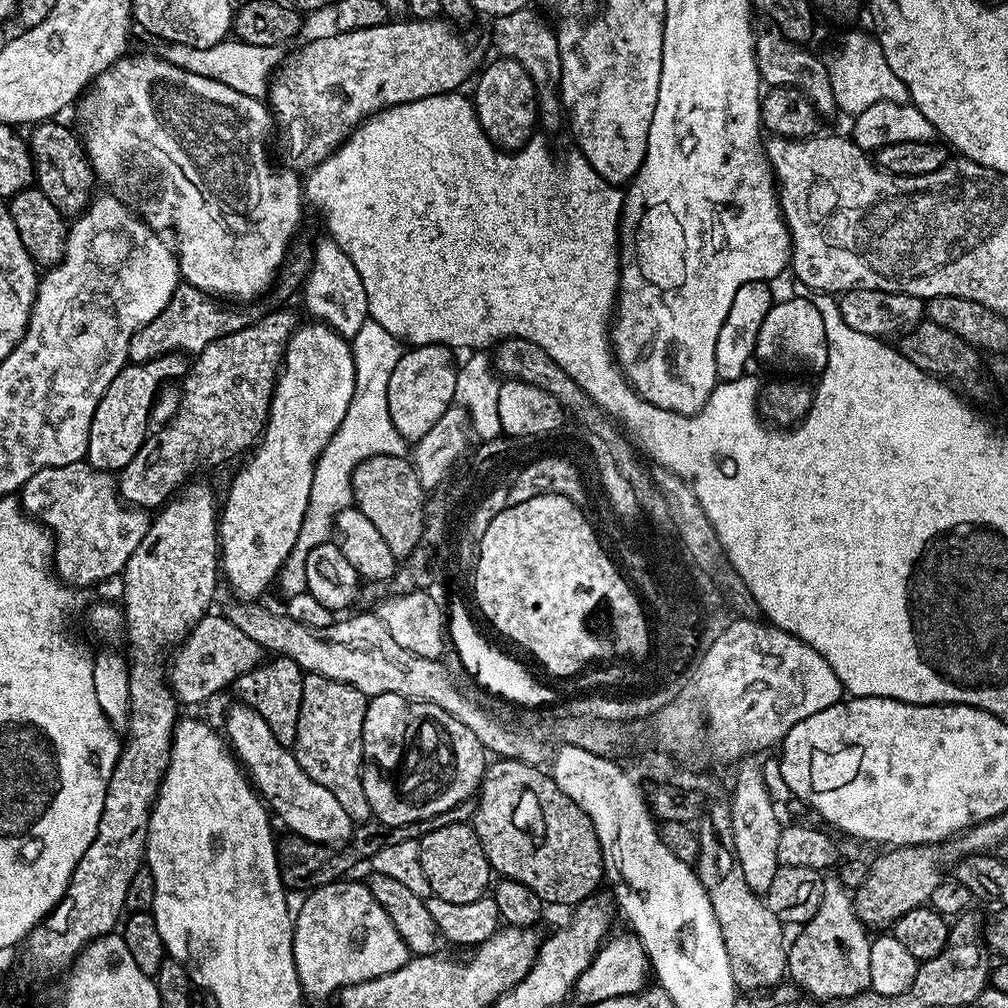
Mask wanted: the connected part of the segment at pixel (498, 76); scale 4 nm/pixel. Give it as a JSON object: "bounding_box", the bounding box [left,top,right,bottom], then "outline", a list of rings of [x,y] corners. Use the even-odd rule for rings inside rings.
{"bounding_box":[474,58,538,152],"outline":[[[496,58],[493,64],[479,69],[476,80],[474,107],[476,117],[490,142],[506,152],[516,152],[533,139],[538,117],[536,84],[518,62]],[[480,76],[480,77],[479,77]]]}

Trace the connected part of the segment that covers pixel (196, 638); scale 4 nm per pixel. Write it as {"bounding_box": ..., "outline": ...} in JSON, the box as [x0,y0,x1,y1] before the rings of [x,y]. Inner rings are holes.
{"bounding_box":[166,614,265,705],"outline":[[[209,614],[201,618],[198,626],[194,626],[194,630],[190,630],[190,634],[171,653],[166,679],[181,705],[200,704],[218,695],[223,688],[231,689],[238,677],[257,668],[265,656],[260,644],[254,642],[254,638],[246,638],[238,626],[231,624],[227,615]]]}

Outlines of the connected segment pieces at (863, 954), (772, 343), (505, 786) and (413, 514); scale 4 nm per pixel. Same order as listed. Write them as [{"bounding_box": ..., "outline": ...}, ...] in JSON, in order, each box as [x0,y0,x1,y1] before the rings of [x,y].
[{"bounding_box":[788,879,870,1002],"outline":[[[839,879],[824,881],[824,901],[818,914],[810,923],[799,929],[796,945],[788,954],[788,976],[809,996],[821,1002],[845,1000],[870,988],[870,939],[869,929],[856,917],[856,905]]]},{"bounding_box":[755,297,829,371],"outline":[[[787,297],[788,300],[773,303],[766,314],[762,327],[758,330],[755,343],[755,359],[770,366],[792,366],[799,362],[802,366],[812,365],[814,371],[823,371],[829,358],[826,342],[825,322],[818,308],[809,299]]]},{"bounding_box":[470,759,605,906],"outline":[[[493,759],[485,767],[484,779],[480,782],[474,800],[476,817],[471,817],[470,823],[482,842],[488,867],[497,877],[530,886],[530,890],[534,890],[534,894],[538,894],[545,905],[575,906],[593,895],[599,889],[596,887],[600,880],[602,884],[605,879],[598,834],[594,834],[594,826],[586,813],[570,798],[566,798],[566,794],[562,794],[547,771],[540,770],[537,765],[528,764],[524,760]]]},{"bounding_box":[352,456,426,558],"outline":[[[371,456],[363,460],[352,475],[352,498],[370,523],[382,534],[390,554],[405,558],[420,544],[424,530],[426,489],[418,482],[416,467],[402,456]]]}]

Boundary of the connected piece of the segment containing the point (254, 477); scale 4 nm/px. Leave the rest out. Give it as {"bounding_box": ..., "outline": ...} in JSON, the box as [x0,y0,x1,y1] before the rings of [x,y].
{"bounding_box":[218,322,356,602],"outline":[[[307,322],[308,324],[301,323],[299,327],[297,327],[296,331],[292,333],[291,338],[288,340],[288,345],[284,348],[284,358],[280,366],[279,373],[276,378],[276,388],[272,391],[272,405],[270,406],[270,410],[268,411],[268,423],[264,425],[264,430],[262,433],[262,439],[255,445],[254,451],[251,453],[252,460],[248,460],[244,464],[244,469],[241,470],[240,473],[237,474],[236,477],[232,480],[232,485],[228,488],[228,497],[225,500],[222,500],[222,507],[218,512],[218,564],[222,569],[222,576],[228,579],[228,584],[233,588],[234,591],[237,592],[239,599],[244,602],[256,602],[261,599],[260,595],[263,594],[264,591],[267,590],[268,587],[273,587],[274,581],[280,575],[280,567],[284,565],[286,562],[286,558],[291,554],[294,550],[294,546],[296,545],[296,539],[298,538],[298,534],[302,530],[302,522],[304,521],[304,515],[306,514],[306,506],[310,502],[310,482],[313,481],[314,476],[314,466],[316,465],[316,460],[322,454],[322,450],[324,447],[328,445],[330,442],[330,438],[335,434],[338,430],[338,426],[342,426],[342,418],[346,418],[346,410],[350,410],[350,398],[354,398],[354,386],[356,385],[356,371],[354,370],[354,358],[352,357],[352,345],[349,343],[347,339],[343,336],[339,336],[335,330],[332,328],[328,328],[325,324],[319,322]]]}

